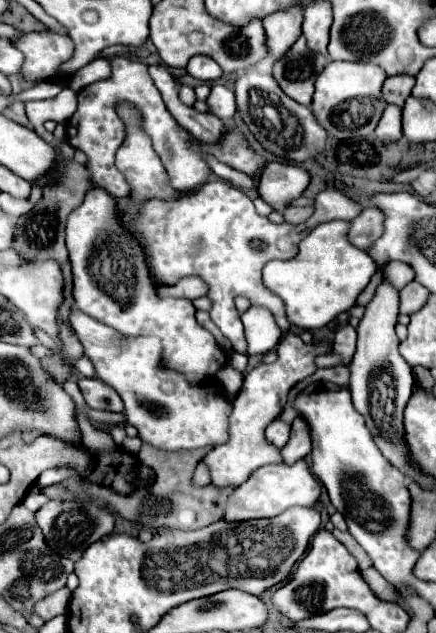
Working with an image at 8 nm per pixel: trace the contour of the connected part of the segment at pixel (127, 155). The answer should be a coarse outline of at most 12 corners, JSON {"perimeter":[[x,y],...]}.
{"perimeter":[[121,105],[127,141],[117,169],[133,203],[181,197],[167,181],[161,159],[135,125],[139,113]]}

